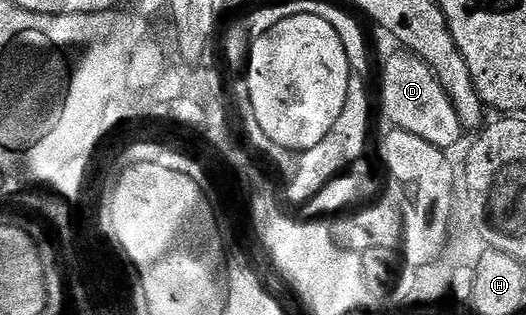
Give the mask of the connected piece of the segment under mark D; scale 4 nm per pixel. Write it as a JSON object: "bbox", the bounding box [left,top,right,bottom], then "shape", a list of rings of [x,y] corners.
{"bbox":[382,55,464,151],"shape":[[[394,55],[382,67],[382,111],[395,130],[412,133],[448,151],[464,136],[455,106],[432,69],[417,55]]]}

